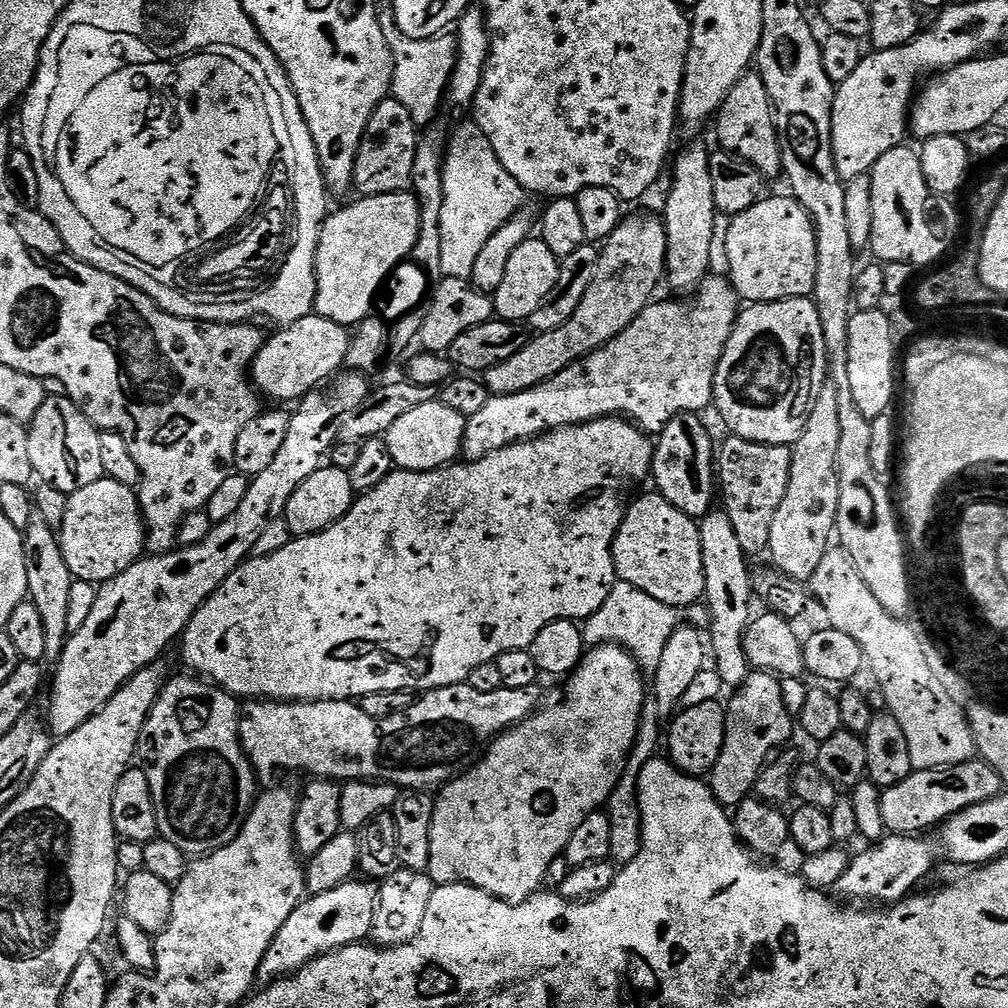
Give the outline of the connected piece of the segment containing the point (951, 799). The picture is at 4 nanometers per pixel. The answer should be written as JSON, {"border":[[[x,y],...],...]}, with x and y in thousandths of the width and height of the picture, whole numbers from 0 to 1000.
{"border":[[[971,752],[938,763],[907,764],[893,778],[874,787],[874,806],[882,826],[910,828],[937,816],[946,807],[982,795],[996,784],[996,775],[981,758]]]}

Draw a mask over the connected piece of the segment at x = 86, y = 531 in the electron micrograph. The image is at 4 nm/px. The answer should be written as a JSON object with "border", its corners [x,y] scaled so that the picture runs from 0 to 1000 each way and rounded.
{"border":[[[106,474],[70,489],[65,514],[58,526],[60,545],[72,572],[96,581],[124,567],[140,555],[145,544],[145,521],[138,491],[132,485]]]}

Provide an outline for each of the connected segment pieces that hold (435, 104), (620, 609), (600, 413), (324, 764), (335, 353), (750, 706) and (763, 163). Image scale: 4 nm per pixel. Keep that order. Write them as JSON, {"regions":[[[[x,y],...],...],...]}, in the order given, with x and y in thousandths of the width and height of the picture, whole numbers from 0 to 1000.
{"regions":[[[[389,14],[378,15],[377,25],[383,42],[389,51],[389,90],[388,94],[413,118],[414,124],[421,125],[429,119],[429,114],[437,107],[437,98],[441,98],[448,81],[448,71],[452,67],[452,37],[438,34],[422,40],[412,40],[399,34],[393,28]]],[[[615,575],[605,585],[605,593],[597,597],[588,611],[578,616],[579,638],[583,641],[610,639],[612,643],[618,643],[626,649],[636,664],[649,665],[655,660],[661,637],[665,637],[672,623],[676,622],[675,611],[676,604],[661,601],[653,597],[653,593],[645,593],[645,589],[625,581],[625,577]]],[[[703,273],[689,291],[690,299],[684,306],[678,306],[671,298],[644,302],[637,312],[633,312],[633,315],[629,315],[629,319],[625,319],[625,323],[621,323],[621,327],[617,327],[617,331],[613,331],[613,335],[569,359],[562,367],[550,371],[550,375],[520,387],[518,391],[485,392],[482,403],[478,403],[474,411],[462,416],[459,455],[464,458],[477,456],[517,437],[530,437],[541,429],[596,417],[599,413],[620,413],[638,429],[654,431],[665,418],[681,409],[694,411],[697,405],[705,406],[708,401],[710,364],[736,306],[725,277],[715,274]]],[[[463,677],[422,687],[401,706],[372,714],[349,694],[258,694],[241,703],[238,712],[238,735],[242,747],[255,767],[307,766],[307,771],[344,776],[374,774],[391,778],[409,788],[433,788],[465,762],[476,757],[483,741],[497,727],[519,717],[533,705],[528,685],[506,685],[498,682],[490,688],[477,688]]],[[[313,312],[300,315],[279,324],[271,333],[269,330],[263,336],[250,360],[248,376],[263,394],[266,392],[270,397],[297,398],[306,390],[314,388],[320,382],[317,381],[320,377],[328,378],[338,368],[337,364],[342,364],[346,336],[346,326],[327,315]]],[[[747,666],[727,690],[730,691],[720,698],[722,715],[716,748],[704,767],[706,787],[710,795],[722,804],[729,803],[730,799],[747,789],[758,759],[777,743],[774,741],[785,732],[786,722],[788,726],[788,711],[780,704],[774,675],[765,667]]],[[[739,73],[730,82],[709,116],[710,135],[717,150],[734,155],[744,161],[760,177],[774,175],[778,162],[774,152],[774,134],[770,131],[770,117],[766,110],[766,99],[753,73]]]]}

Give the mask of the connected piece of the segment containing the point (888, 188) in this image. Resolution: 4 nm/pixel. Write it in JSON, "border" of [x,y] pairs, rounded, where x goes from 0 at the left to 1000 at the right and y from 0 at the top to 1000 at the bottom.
{"border":[[[894,145],[887,149],[879,149],[875,157],[865,166],[865,188],[863,188],[863,201],[867,207],[867,228],[863,250],[866,250],[870,259],[882,262],[883,260],[899,260],[906,264],[912,262],[925,262],[933,258],[940,250],[948,229],[952,226],[952,214],[948,211],[945,199],[934,196],[921,187],[919,177],[915,173],[915,161],[912,150],[907,146]]]}

